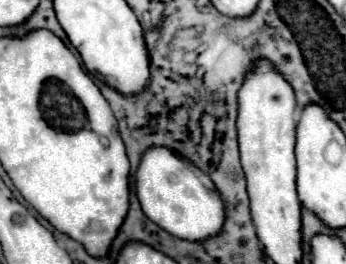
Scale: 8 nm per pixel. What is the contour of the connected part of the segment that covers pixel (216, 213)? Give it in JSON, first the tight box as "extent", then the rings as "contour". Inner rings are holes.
{"extent":[136,146,224,240],"contour":[[[152,146],[142,154],[136,170],[136,196],[142,212],[162,230],[184,240],[206,240],[220,232],[224,222],[224,204],[208,174],[190,160],[180,158],[164,146]]]}

